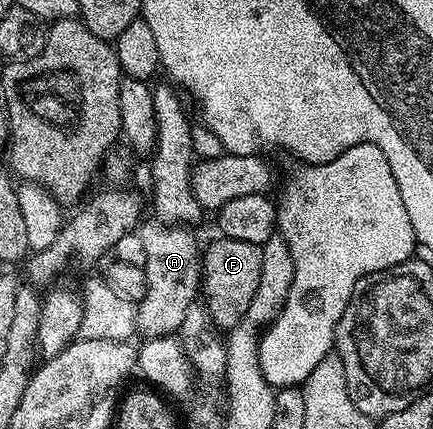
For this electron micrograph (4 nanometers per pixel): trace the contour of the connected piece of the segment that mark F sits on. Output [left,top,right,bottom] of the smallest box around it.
[202,239,262,330]

